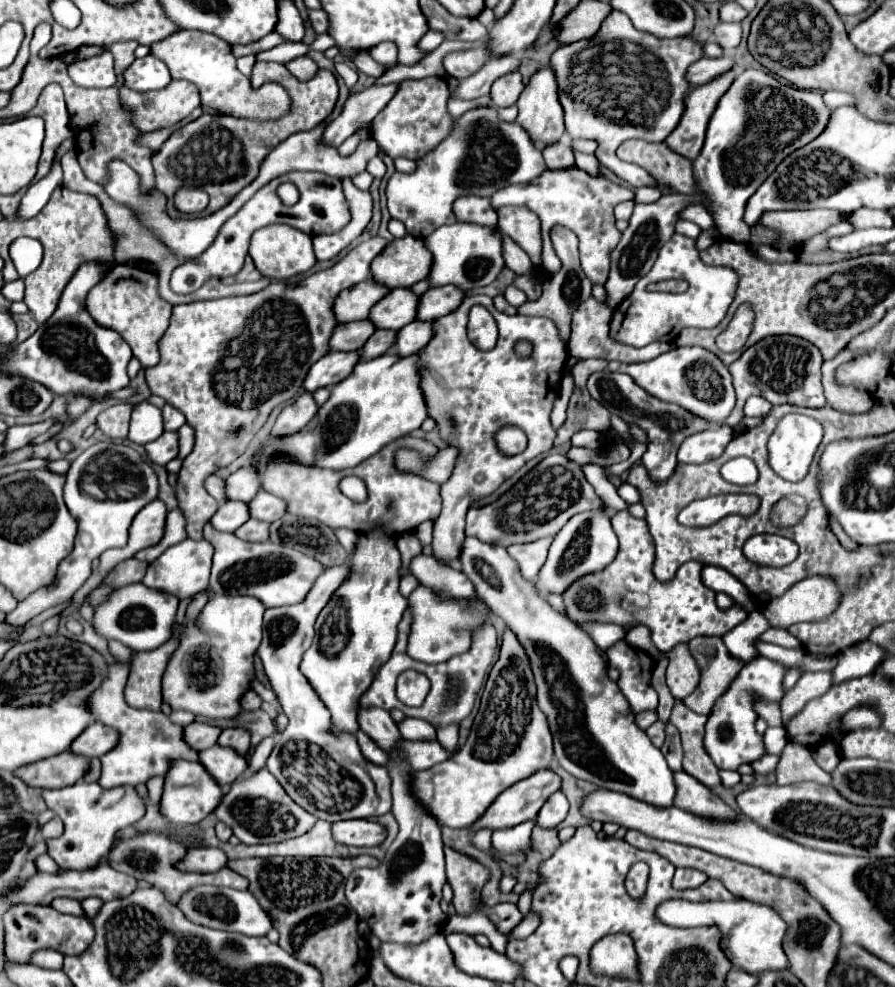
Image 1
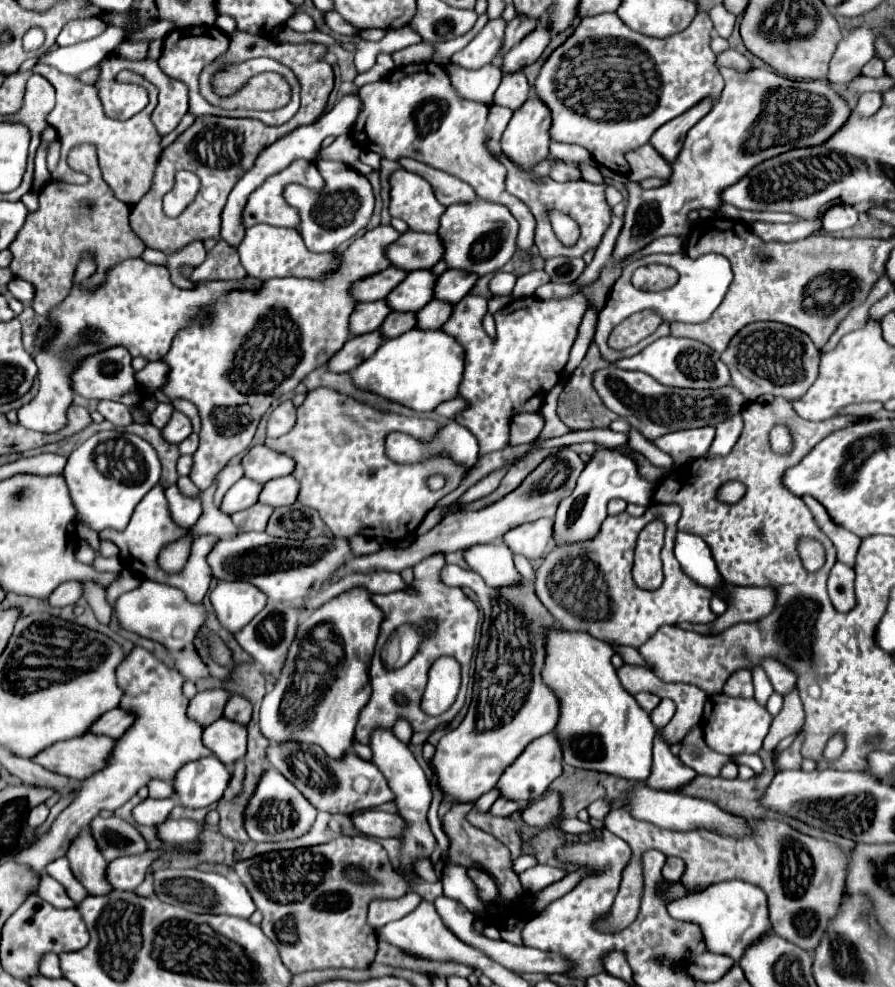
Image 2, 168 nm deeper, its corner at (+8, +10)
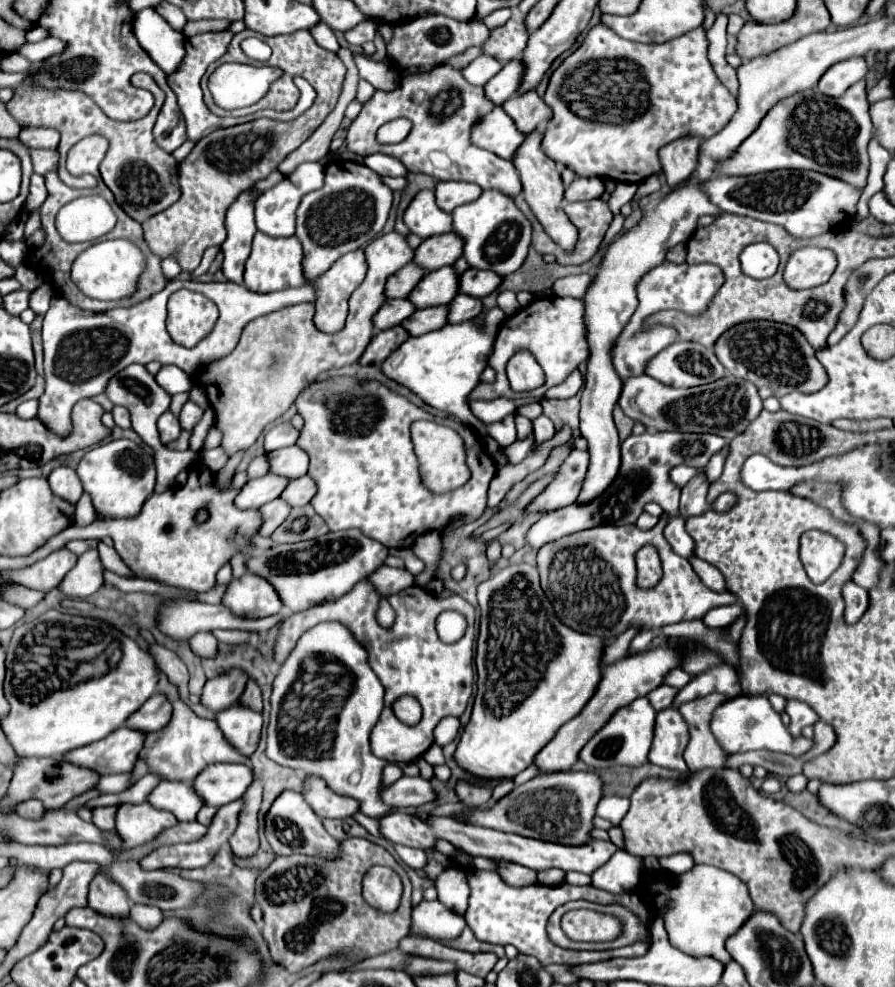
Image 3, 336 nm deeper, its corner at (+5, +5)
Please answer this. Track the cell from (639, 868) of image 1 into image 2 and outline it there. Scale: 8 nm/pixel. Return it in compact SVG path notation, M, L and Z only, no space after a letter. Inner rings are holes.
M612 810L604 818L604 826L628 842L632 850L632 858L622 870L620 892L610 910L610 916L600 924L602 930L614 930L628 926L640 908L642 898L642 862L641 856L646 850L660 850L666 856L678 856L686 864L686 872L698 872L698 876L684 876L682 882L690 888L706 888L716 882L726 880L744 880L758 888L762 888L768 896L772 932L798 944L802 950L816 950L818 940L826 932L830 920L838 914L838 906L842 904L844 878L846 878L846 856L844 850L826 840L816 840L804 836L784 822L772 820L752 820L756 830L754 838L732 840L726 836L718 836L714 832L668 832L660 830L648 822L632 820L632 816L624 810ZM634 886L634 894L626 888Z

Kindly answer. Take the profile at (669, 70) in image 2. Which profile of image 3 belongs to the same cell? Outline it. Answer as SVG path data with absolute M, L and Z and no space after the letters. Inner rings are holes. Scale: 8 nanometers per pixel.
M595 25L587 37L583 39L581 47L577 51L573 51L551 75L549 79L549 87L545 91L545 97L543 101L553 109L553 117L547 121L547 127L545 127L545 133L543 133L543 151L547 157L551 157L555 163L563 163L565 167L573 169L577 177L605 177L605 179L613 179L613 181L623 181L623 183L641 183L643 179L651 177L653 173L659 173L661 171L661 163L659 163L659 149L665 145L665 143L671 143L675 139L681 139L681 137L701 137L701 139L707 139L707 137L713 137L717 131L721 131L727 121L733 117L735 109L737 109L737 101L735 97L725 89L725 85L721 85L721 81L717 81L717 75L713 73L713 67L709 65L709 59L707 59L707 47L709 47L709 41L707 41L707 35L703 31L703 27L697 27L697 29L691 29L689 33L681 35L681 37L675 37L673 41L667 41L663 45L645 45L645 43L635 43L635 41L627 41L627 39L621 39L619 35L615 35L609 27L605 25Z

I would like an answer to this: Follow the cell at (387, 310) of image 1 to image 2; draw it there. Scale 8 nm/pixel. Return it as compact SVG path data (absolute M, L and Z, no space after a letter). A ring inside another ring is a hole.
M414 270L386 296L386 304L390 304L390 310L398 312L418 312L424 308L432 296L434 296L434 282L436 276L428 270Z

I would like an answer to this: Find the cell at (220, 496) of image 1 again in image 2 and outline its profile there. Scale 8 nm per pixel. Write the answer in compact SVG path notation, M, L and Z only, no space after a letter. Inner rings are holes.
M226 466L222 472L216 476L216 494L214 494L214 504L222 502L222 496L228 492L228 488L242 478L242 466Z

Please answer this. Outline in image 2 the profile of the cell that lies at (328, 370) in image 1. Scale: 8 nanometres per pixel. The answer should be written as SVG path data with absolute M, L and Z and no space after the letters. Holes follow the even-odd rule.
M380 330L362 334L362 336L354 336L338 352L334 352L334 356L330 356L330 360L326 362L326 368L330 372L350 372L362 360L372 356L376 352L376 348L380 346L380 342L382 342Z

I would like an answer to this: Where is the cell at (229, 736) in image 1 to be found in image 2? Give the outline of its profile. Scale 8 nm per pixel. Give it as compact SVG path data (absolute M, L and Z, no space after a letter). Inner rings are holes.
M230 696L230 700L226 702L226 708L224 708L224 718L246 726L250 722L250 716L252 716L250 702L242 696Z

